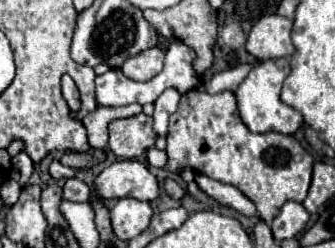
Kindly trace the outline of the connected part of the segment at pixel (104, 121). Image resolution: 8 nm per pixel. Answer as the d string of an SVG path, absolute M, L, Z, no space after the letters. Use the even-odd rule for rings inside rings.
M139 103L119 107L97 107L95 111L87 113L83 117L83 125L89 135L89 145L93 149L105 149L107 147L107 125L113 119L129 118L139 113L141 113Z

